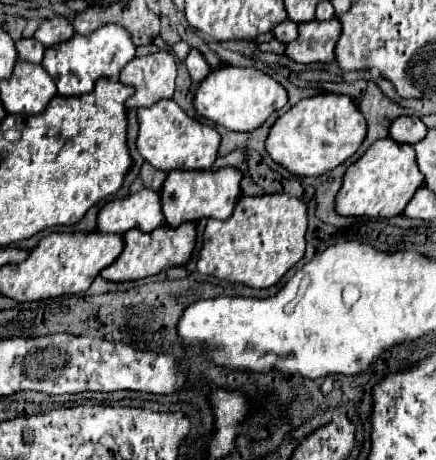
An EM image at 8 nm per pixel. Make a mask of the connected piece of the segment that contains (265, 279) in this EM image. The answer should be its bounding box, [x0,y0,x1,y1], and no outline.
[198,194,308,288]

